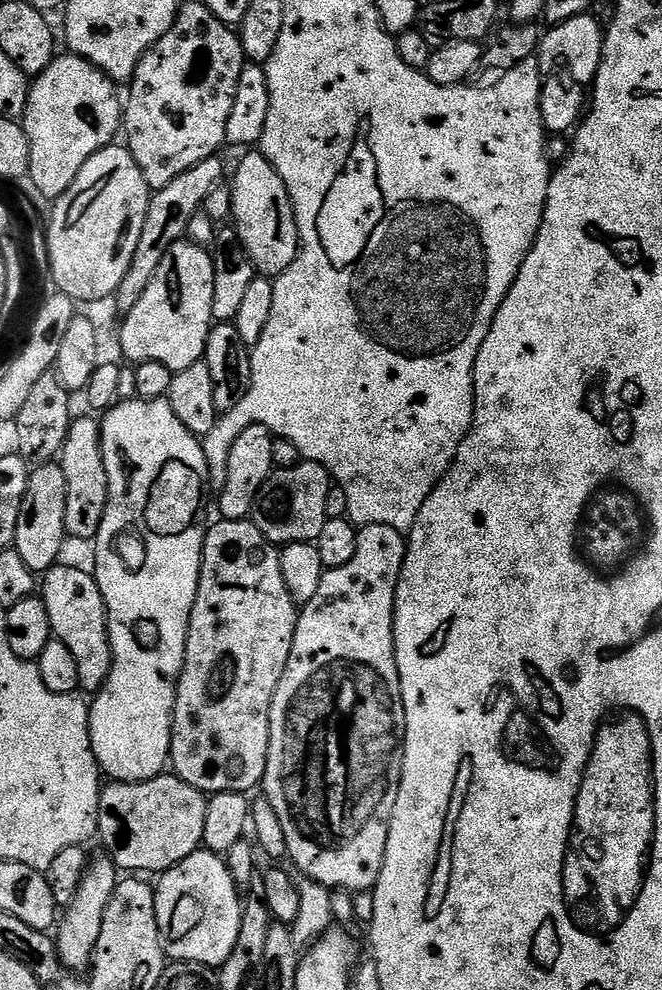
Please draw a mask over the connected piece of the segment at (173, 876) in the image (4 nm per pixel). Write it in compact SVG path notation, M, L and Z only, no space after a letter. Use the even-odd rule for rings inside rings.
M197 850L191 852L186 859L173 864L155 881L156 921L162 941L162 952L169 961L183 962L189 966L204 966L209 964L213 970L219 969L227 962L235 950L236 939L239 938L239 928L242 913L242 896L232 880L225 861L215 852Z

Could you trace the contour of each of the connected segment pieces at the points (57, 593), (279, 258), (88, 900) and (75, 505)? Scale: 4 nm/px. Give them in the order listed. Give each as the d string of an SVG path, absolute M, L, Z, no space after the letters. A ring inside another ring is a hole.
M57 563L55 568L43 573L42 599L53 637L60 640L70 654L74 654L79 687L85 688L83 691L88 694L99 692L112 668L112 647L108 641L108 611L95 575Z
M248 150L243 153L244 156L240 160L240 165L236 168L236 173L230 181L230 189L232 193L232 210L230 215L231 222L236 223L236 236L240 239L239 247L245 256L252 261L253 269L261 277L275 278L280 276L285 270L292 265L296 252L300 248L300 235L298 234L298 226L296 225L296 215L292 209L292 203L288 197L286 186L282 182L282 178L278 178L278 174L274 170L274 166L270 166L270 162L259 150Z
M101 854L96 861L89 863L84 869L84 875L71 897L72 909L63 913L55 933L56 953L60 956L60 963L69 970L87 969L92 963L92 952L96 949L98 934L102 930L102 918L106 906L110 902L110 894L118 883L118 869L107 855Z
M77 415L68 426L68 433L64 445L60 447L58 463L66 474L66 528L65 533L74 538L95 540L98 530L102 526L104 503L108 501L108 479L100 453L100 420L95 415Z

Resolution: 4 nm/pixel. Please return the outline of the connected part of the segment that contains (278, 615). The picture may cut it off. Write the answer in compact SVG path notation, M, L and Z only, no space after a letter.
M217 519L217 524L210 527L204 534L204 561L200 563L200 585L196 601L190 614L188 623L188 637L184 651L184 668L180 671L180 679L176 682L176 705L172 711L172 750L170 753L170 768L180 779L194 786L199 792L215 794L217 792L251 793L251 788L261 783L266 770L268 757L268 715L272 705L272 696L276 693L278 682L286 670L286 662L290 658L290 650L296 633L298 619L298 605L292 601L286 582L282 578L280 569L280 554L263 534L256 529L256 525L243 520Z

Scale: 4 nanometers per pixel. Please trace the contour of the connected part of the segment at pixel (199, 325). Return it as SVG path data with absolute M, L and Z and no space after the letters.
M187 239L177 240L164 253L162 262L146 290L138 298L133 308L127 309L124 325L120 328L120 348L132 362L145 364L158 362L172 373L186 370L186 366L201 363L204 347L208 345L208 333L214 327L212 299L214 298L214 274L216 266L213 257L207 256L201 245Z

